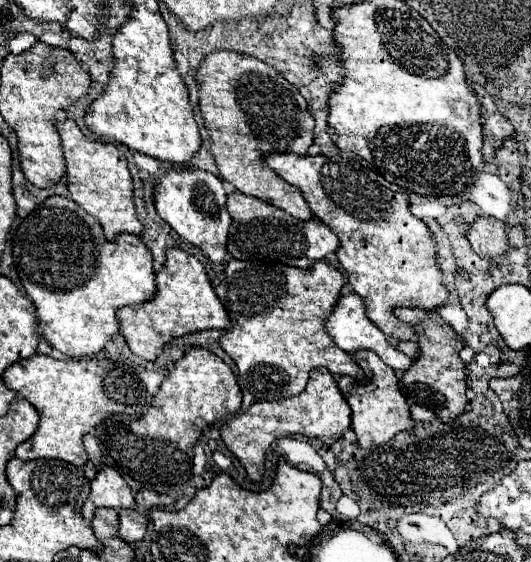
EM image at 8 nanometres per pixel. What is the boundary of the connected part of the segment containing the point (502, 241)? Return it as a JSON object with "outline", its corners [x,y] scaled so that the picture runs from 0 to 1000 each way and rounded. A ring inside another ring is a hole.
{"outline":[[[896,388],[881,409],[881,427],[889,445],[911,459],[949,456],[964,441],[957,431],[953,399],[934,388]]]}

